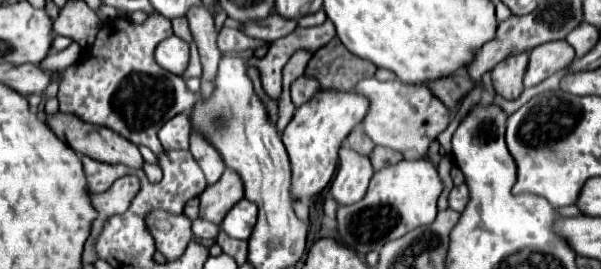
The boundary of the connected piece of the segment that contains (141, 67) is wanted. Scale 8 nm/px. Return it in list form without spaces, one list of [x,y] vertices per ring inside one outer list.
[[[150,16],[144,24],[134,24],[126,18],[104,22],[94,46],[84,52],[78,64],[66,68],[64,78],[60,78],[60,112],[106,126],[136,146],[154,146],[152,150],[162,154],[164,148],[156,136],[160,126],[196,102],[196,94],[186,90],[184,78],[164,74],[154,60],[154,48],[168,36],[172,36],[172,24],[164,16]]]

